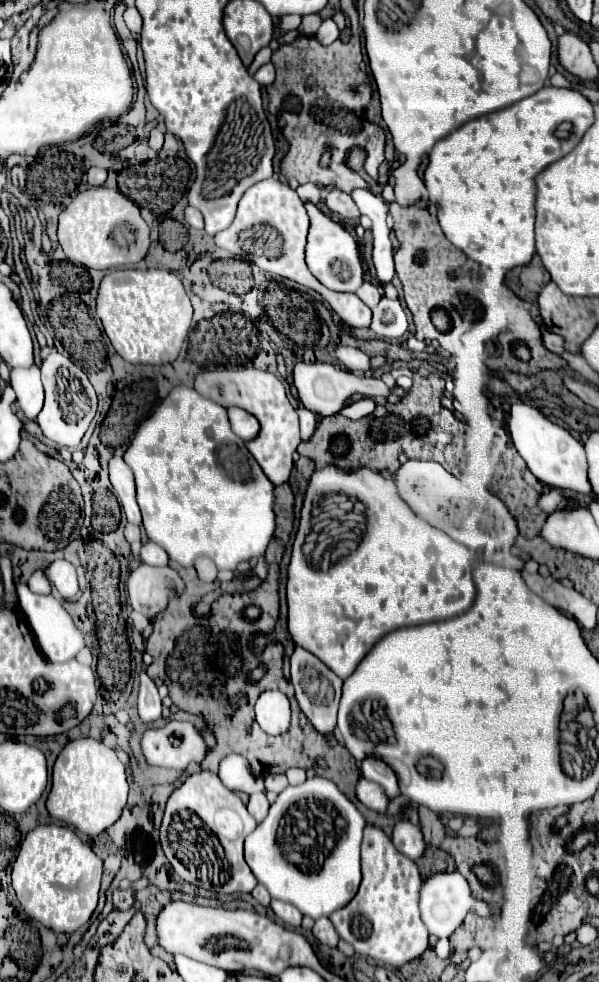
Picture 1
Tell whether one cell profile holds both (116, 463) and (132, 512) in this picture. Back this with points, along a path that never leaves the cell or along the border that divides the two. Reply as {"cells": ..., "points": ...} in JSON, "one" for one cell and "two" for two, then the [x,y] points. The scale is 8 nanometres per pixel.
{"cells":"one","points":[[120,488]]}

